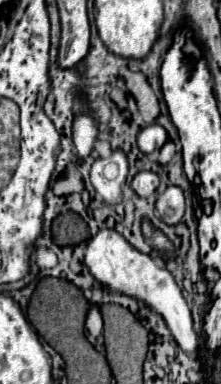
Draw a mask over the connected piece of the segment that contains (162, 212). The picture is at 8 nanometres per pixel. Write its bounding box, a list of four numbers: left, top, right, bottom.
[156,186,184,226]

